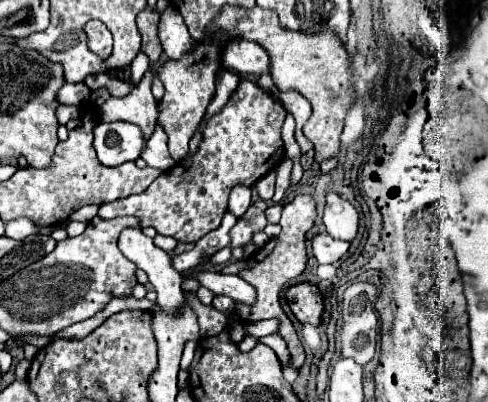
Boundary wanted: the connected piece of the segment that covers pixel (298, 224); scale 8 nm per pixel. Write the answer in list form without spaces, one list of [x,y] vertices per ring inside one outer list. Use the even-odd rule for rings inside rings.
[[[296,195],[290,203],[286,203],[282,207],[282,217],[280,217],[280,235],[270,239],[264,247],[256,249],[248,259],[246,259],[246,265],[238,275],[250,283],[254,289],[256,289],[256,303],[254,305],[242,305],[240,301],[234,301],[234,313],[240,321],[248,321],[248,323],[256,323],[256,321],[262,321],[262,319],[280,319],[280,325],[278,325],[278,335],[286,341],[288,349],[290,349],[290,365],[292,369],[300,369],[302,363],[304,363],[304,347],[296,335],[296,329],[292,327],[290,319],[284,315],[282,307],[280,307],[280,291],[284,287],[290,285],[292,279],[296,279],[304,267],[306,267],[306,231],[314,225],[314,217],[316,217],[316,203],[310,195]]]

